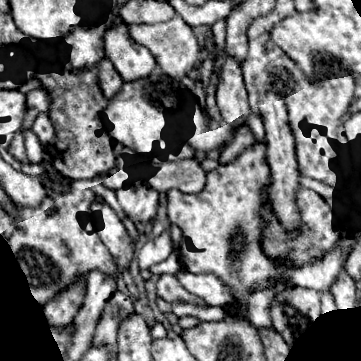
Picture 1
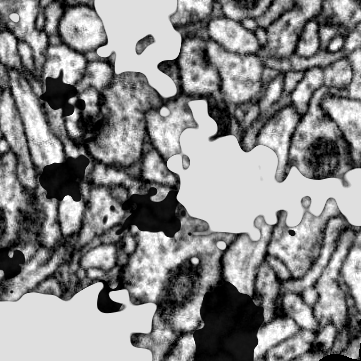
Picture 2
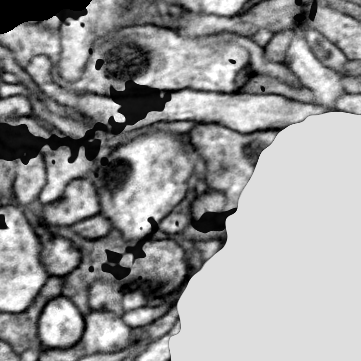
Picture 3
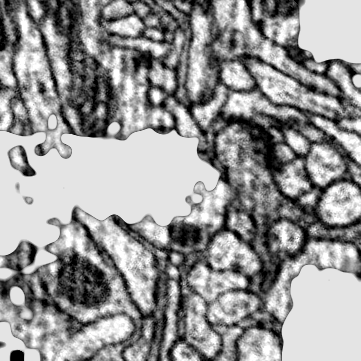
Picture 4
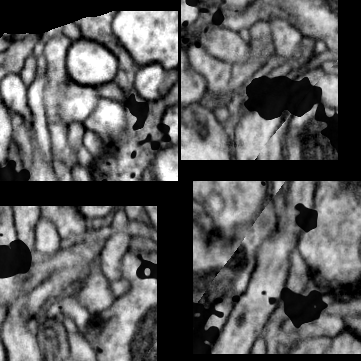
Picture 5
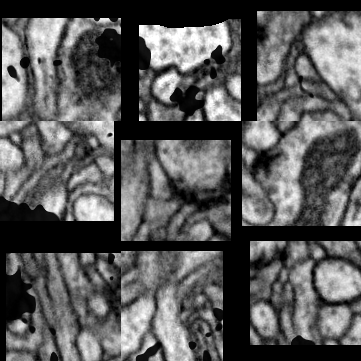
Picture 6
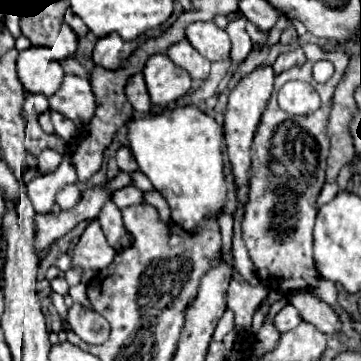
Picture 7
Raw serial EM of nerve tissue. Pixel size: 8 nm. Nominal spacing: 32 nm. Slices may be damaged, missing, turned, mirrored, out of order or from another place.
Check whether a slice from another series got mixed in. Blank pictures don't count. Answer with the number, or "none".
none

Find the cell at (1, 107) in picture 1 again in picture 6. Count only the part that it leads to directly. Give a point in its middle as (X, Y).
(333, 320)

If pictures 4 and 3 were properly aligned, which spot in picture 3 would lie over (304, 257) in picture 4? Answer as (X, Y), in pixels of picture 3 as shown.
(35, 262)

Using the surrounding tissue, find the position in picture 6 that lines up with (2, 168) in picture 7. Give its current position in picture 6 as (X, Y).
(56, 286)

